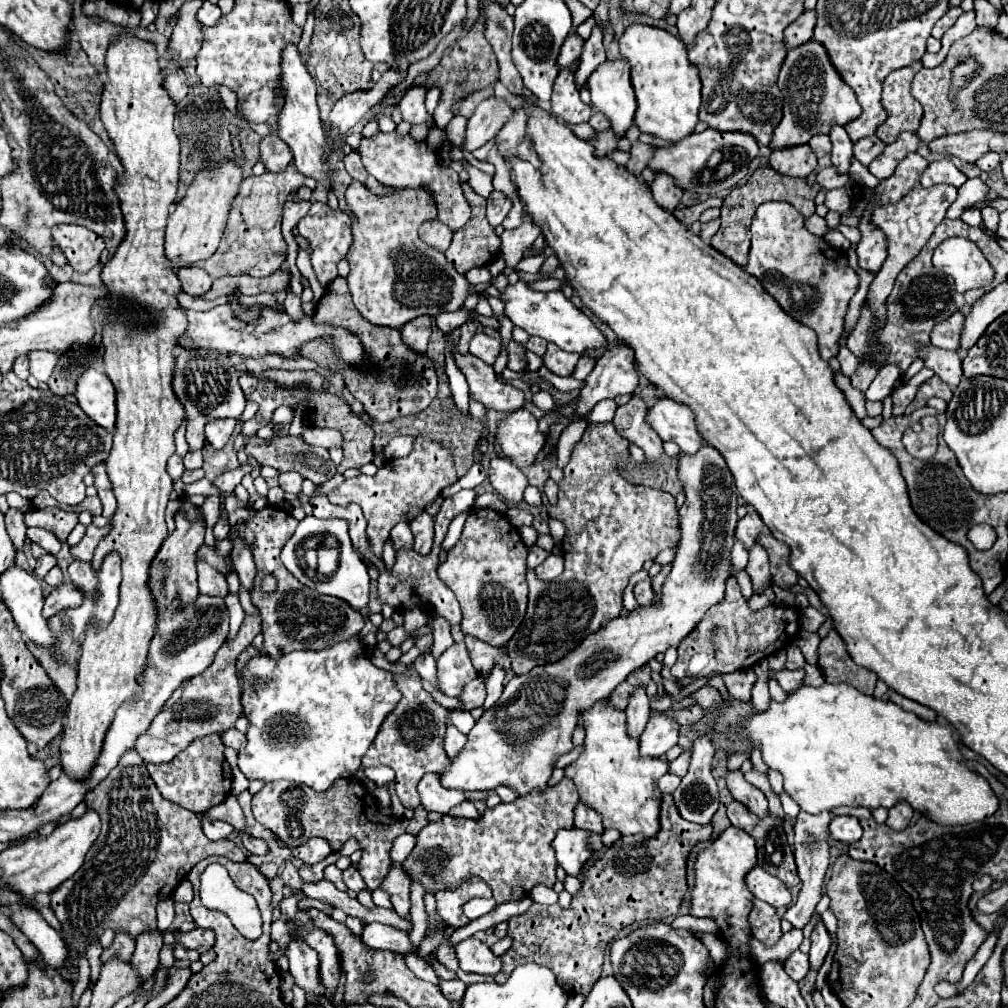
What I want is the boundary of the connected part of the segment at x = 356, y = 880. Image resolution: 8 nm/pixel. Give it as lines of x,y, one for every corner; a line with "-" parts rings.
349,866
349,868
343,872
343,880
345,880
347,888
349,888
349,890
353,890
353,892
367,890
367,884
361,880
361,876
359,876
357,868
353,868
353,866

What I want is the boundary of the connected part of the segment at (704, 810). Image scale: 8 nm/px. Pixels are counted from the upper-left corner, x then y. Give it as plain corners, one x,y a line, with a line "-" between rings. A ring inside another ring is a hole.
701,736
693,746
689,772
673,792
673,802
687,822
711,824
711,818
721,804
719,788
711,774
713,754
715,748
711,744
711,736

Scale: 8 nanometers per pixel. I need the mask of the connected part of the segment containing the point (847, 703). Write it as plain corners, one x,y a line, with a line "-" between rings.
845,682
823,684
819,688
803,686
789,694
783,704
773,700
767,712
751,714
745,720
743,734
751,746
761,748
763,762
783,774
785,792
809,814
837,806
865,806
869,810
879,806
891,808
891,804
905,800
915,812
937,824
971,824
985,820
999,808
999,800
989,782
977,772
971,772
963,758
959,760
951,724
925,722
913,712
901,710
889,700
865,696

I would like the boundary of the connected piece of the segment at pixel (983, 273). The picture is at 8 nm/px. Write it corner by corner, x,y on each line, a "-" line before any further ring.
965,238
943,240
933,252
933,266
947,276
953,276
957,292
987,288
995,276
981,250

